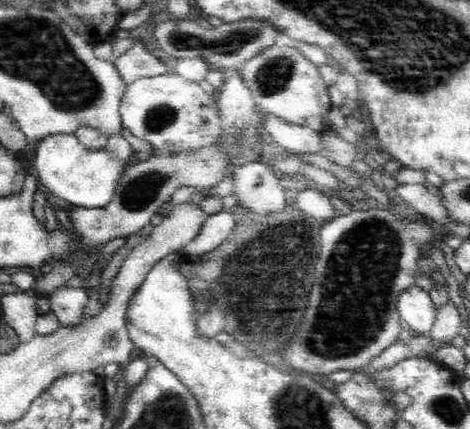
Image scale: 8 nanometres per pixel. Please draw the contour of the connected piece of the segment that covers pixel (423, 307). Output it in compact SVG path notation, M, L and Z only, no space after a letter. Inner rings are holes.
M417 286L400 295L397 312L400 320L412 328L413 334L428 335L437 319L437 309L429 293Z

